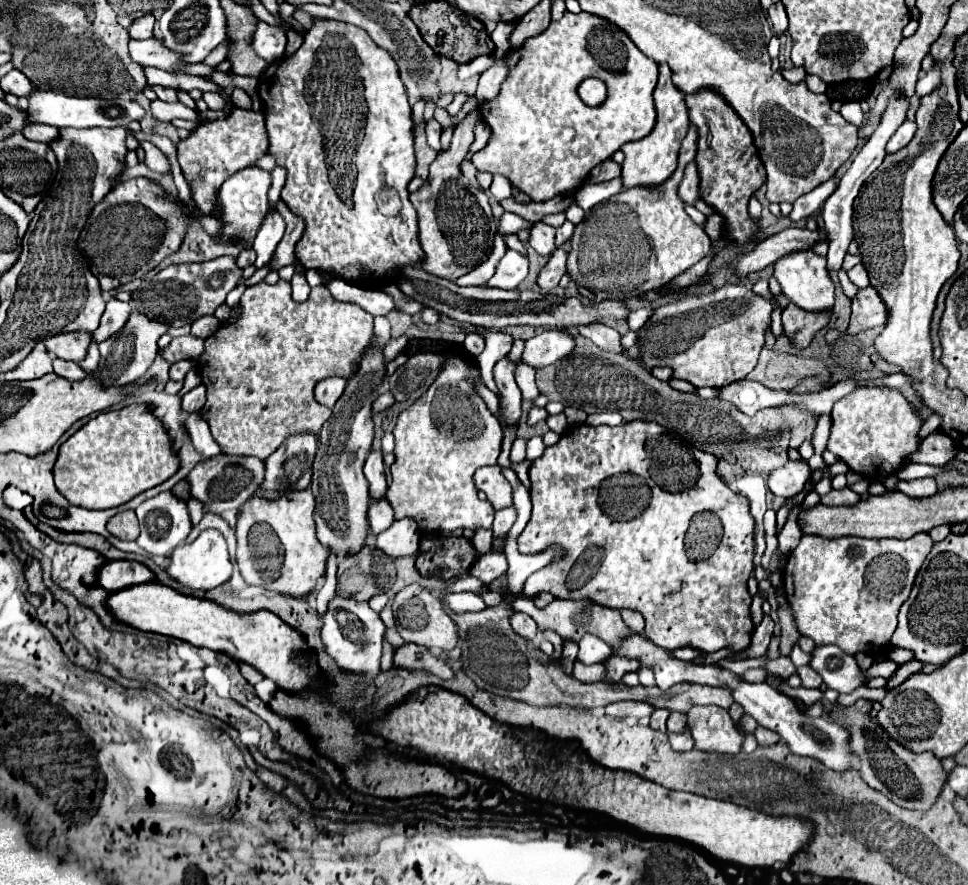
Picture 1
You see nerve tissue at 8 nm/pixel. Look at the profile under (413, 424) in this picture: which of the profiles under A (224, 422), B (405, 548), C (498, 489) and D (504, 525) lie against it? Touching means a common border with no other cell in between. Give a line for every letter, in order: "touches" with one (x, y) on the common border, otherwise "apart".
A: apart
B: touches (413, 520)
C: touches (476, 470)
D: touches (493, 519)

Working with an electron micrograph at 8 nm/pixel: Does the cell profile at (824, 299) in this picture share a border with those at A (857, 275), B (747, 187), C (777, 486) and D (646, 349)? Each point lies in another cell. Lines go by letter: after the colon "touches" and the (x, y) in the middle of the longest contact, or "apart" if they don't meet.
A: apart
B: apart
C: apart
D: touches (786, 296)

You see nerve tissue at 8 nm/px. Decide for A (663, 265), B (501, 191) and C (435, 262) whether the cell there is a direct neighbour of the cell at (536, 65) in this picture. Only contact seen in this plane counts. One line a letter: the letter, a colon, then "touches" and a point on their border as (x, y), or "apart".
A: apart
B: touches (504, 177)
C: touches (479, 115)

